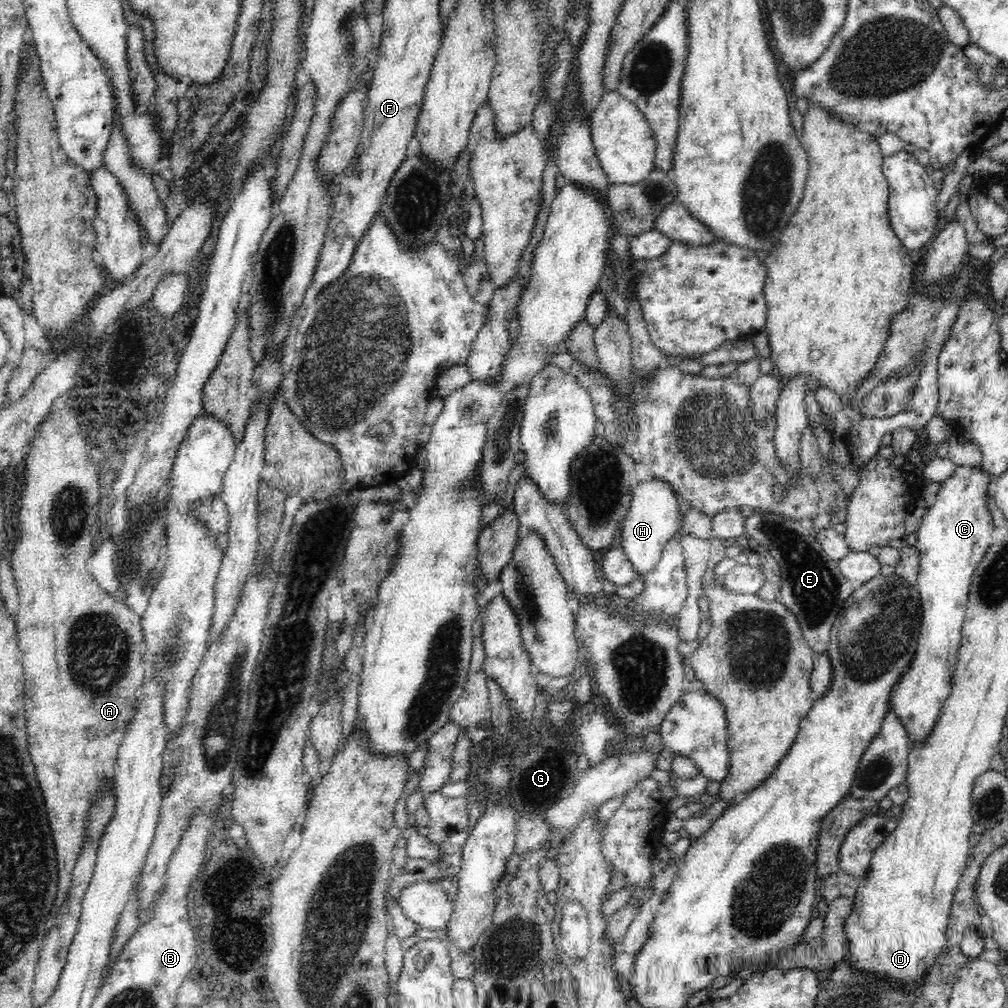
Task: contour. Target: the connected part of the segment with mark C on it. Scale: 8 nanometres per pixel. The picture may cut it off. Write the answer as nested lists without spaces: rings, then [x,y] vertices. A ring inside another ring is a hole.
[[[984,465],[980,468],[956,466],[954,472],[940,483],[934,505],[929,506],[916,531],[919,575],[915,587],[920,595],[922,622],[915,653],[909,667],[893,686],[889,702],[890,712],[894,712],[898,721],[906,726],[912,746],[929,738],[951,692],[971,576],[992,545],[995,528],[985,501],[992,484],[989,475]]]

